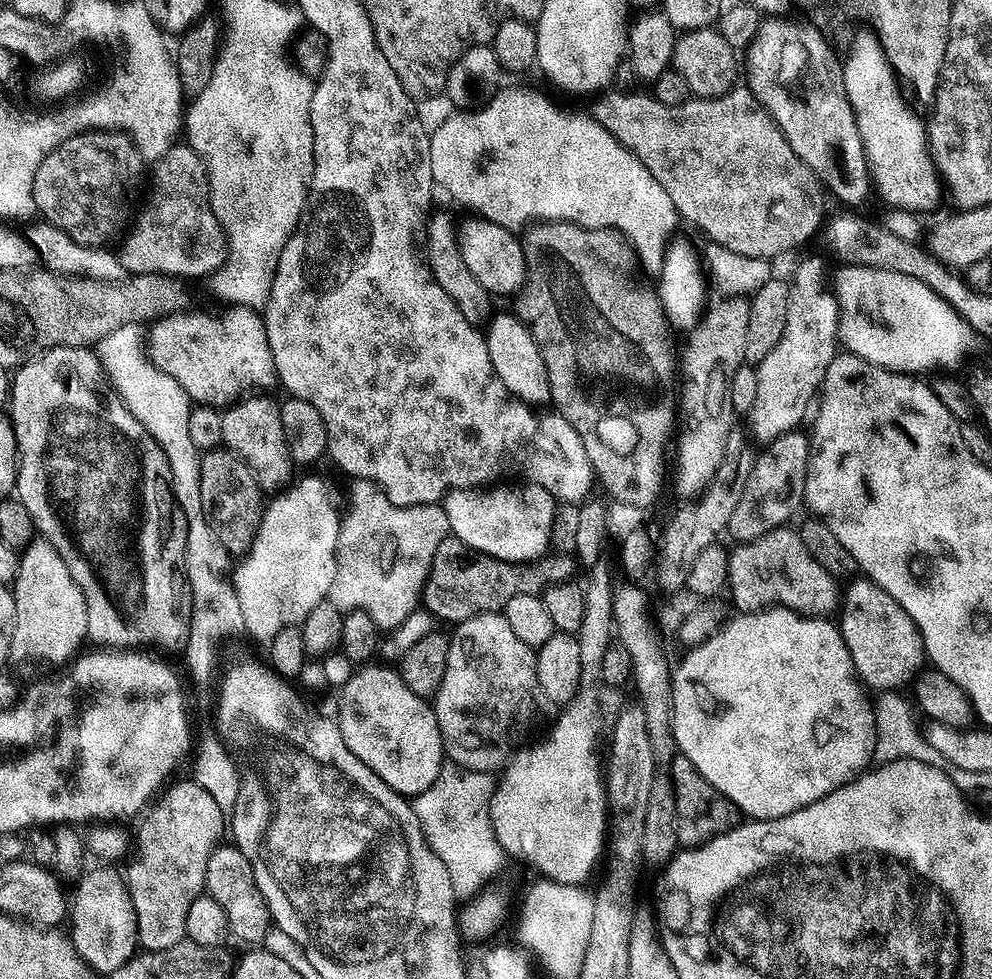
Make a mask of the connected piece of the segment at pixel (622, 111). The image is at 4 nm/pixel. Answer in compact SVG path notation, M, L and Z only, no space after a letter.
M737 86L731 92L709 100L693 98L686 101L682 106L674 106L673 108L662 106L662 102L658 102L650 94L644 93L643 96L640 92L628 92L632 90L612 91L605 91L593 99L597 100L592 104L591 118L602 125L622 147L636 155L638 162L642 162L642 166L646 166L646 170L650 170L650 174L654 174L656 181L666 189L666 194L670 194L670 202L674 202L677 217L683 223L685 220L686 223L693 224L698 231L705 232L705 237L709 241L717 243L718 246L724 246L727 250L734 251L735 254L772 262L776 260L775 256L784 256L787 252L802 247L819 228L821 231L826 220L826 215L824 216L824 196L826 197L824 183L814 174L814 170L810 170L810 166L806 166L806 162L802 162L802 158L798 158L798 154L794 154L794 150L790 150L790 142L786 142L786 138L774 122L774 118L760 105L756 95L747 87Z

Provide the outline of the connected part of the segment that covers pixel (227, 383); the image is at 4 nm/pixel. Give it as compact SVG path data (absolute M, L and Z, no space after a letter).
M243 306L229 309L221 316L197 310L179 312L176 316L155 321L146 332L146 351L152 364L158 366L162 374L170 374L170 378L186 390L189 400L196 404L209 404L211 408L223 409L253 390L268 390L271 384L277 383L274 354L270 354L263 315L257 309Z

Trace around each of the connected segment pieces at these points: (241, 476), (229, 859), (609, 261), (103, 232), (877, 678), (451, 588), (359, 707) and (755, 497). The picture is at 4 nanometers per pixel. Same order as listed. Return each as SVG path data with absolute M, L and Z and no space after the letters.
M214 448L200 457L200 485L204 517L218 542L222 542L230 554L247 552L256 537L266 503L265 493L261 492L250 466L229 448Z
M218 846L210 854L206 866L206 882L204 887L207 895L222 906L226 913L228 931L233 937L245 940L248 946L259 945L273 927L272 915L266 906L266 898L262 898L262 890L258 890L258 882L254 882L254 870L250 870L250 862L242 850L235 846Z
M544 222L533 227L528 237L523 237L524 257L528 267L528 279L515 299L515 315L520 317L532 332L534 342L542 354L542 362L546 362L546 374L550 378L550 404L559 412L570 426L582 438L582 446L592 463L592 469L606 491L620 504L628 508L648 508L660 494L660 482L664 476L664 446L668 440L668 427L672 424L672 406L674 410L674 396L668 391L672 388L672 348L668 345L668 336L664 333L666 316L661 307L657 293L647 292L644 288L631 288L620 277L620 272L628 268L630 248L617 233L609 228L580 228L576 224L563 222Z
M90 128L79 132L48 151L34 174L34 202L36 212L47 223L58 226L74 242L90 248L109 247L111 240L119 241L127 233L141 203L140 191L146 188L146 161L143 152L127 132L115 128Z
M856 578L849 584L852 585L848 589L843 589L842 599L838 605L838 627L846 642L846 650L850 650L850 658L856 667L857 676L869 689L900 690L903 689L903 684L904 687L911 685L916 679L917 672L926 664L924 643L918 626L914 626L910 614L906 614L906 610L902 610L902 606L898 606L898 602L894 602L894 598L890 598L890 594L886 594L886 590L882 590L873 580Z
M449 534L434 550L434 562L428 571L428 580L424 583L423 607L437 621L449 620L449 625L461 624L463 620L474 618L487 612L503 612L510 598L518 594L540 596L548 588L567 584L578 569L578 561L572 554L552 554L547 558L527 566L506 564L474 552Z
M376 663L357 667L350 682L339 689L340 709L334 719L340 726L342 742L356 757L366 762L386 786L405 798L415 798L432 785L446 763L436 709L406 686L395 667Z
M804 430L787 432L767 441L765 448L768 449L751 461L752 473L742 490L742 498L738 498L738 506L734 506L734 514L730 514L727 535L733 536L736 542L762 538L762 534L770 530L785 527L788 519L804 504L810 458L809 433Z

